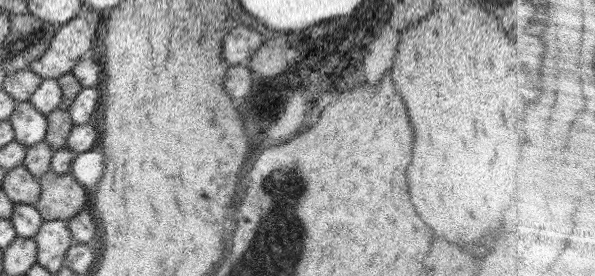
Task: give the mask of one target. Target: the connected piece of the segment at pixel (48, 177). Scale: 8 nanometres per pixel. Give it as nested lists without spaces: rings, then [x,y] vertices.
[[[51,170],[38,179],[41,189],[34,207],[43,221],[65,221],[84,210],[85,190],[69,173],[55,174]]]

